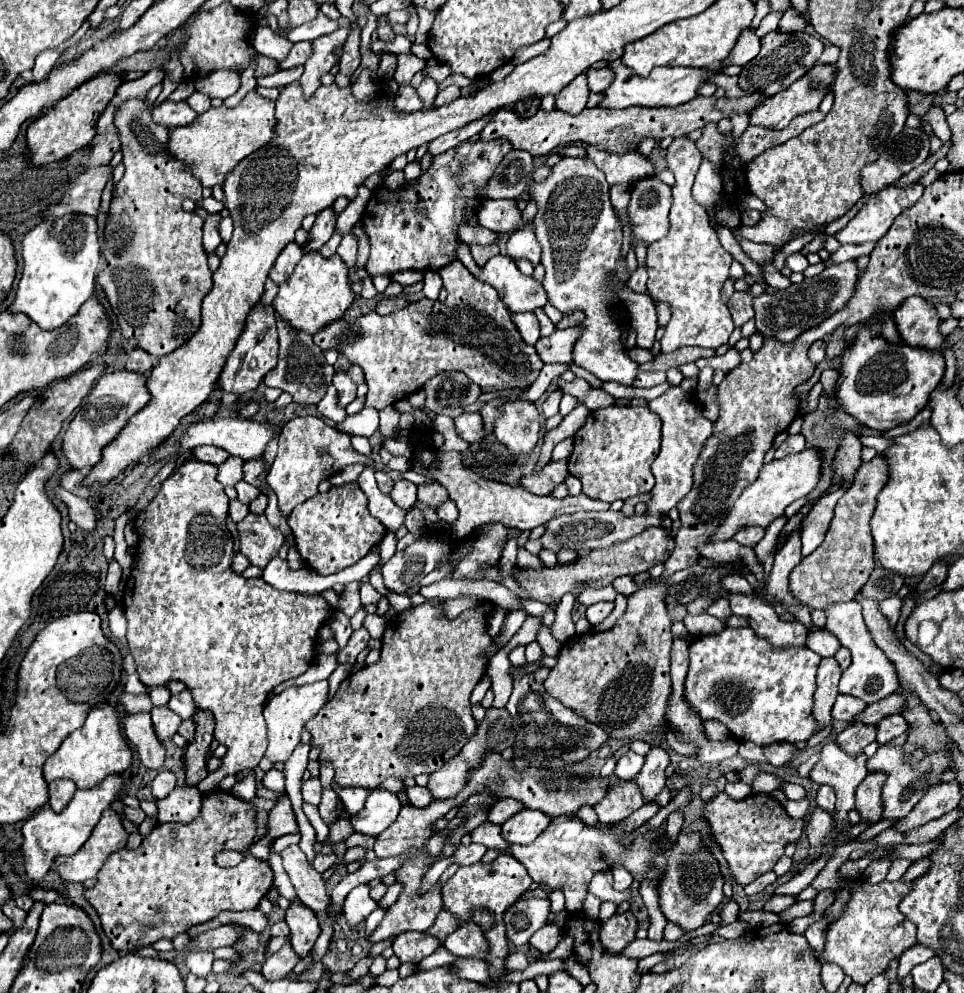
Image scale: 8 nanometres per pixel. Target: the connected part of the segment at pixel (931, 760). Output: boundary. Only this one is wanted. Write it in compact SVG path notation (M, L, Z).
M884 744L868 760L868 770L886 774L886 784L882 788L884 818L904 818L920 802L920 796L924 796L924 792L928 792L932 784L942 782L940 776L948 772L948 752L932 752L932 754L912 752L912 760L904 764L904 748L894 744Z

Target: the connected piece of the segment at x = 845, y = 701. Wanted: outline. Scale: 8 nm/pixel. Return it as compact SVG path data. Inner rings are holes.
M838 694L836 698L836 704L832 708L832 718L834 720L846 720L846 722L852 722L858 712L864 712L866 704L862 700L856 700L854 696L844 696L844 694Z

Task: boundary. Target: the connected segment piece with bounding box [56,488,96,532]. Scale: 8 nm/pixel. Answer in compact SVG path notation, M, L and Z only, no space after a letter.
M58 488L58 498L62 498L62 502L68 506L68 512L70 512L70 520L86 530L86 532L94 532L96 530L96 512L94 508L84 500L84 498L78 498L74 494L70 494L68 490L64 488Z

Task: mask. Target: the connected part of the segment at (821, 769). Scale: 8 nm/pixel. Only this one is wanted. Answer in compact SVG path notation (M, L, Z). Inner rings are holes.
M830 740L822 746L820 760L810 770L808 778L812 778L818 784L828 784L836 792L836 816L834 824L838 830L848 822L848 810L854 808L854 792L858 784L866 778L866 754L850 756L844 748L836 744L836 740Z

